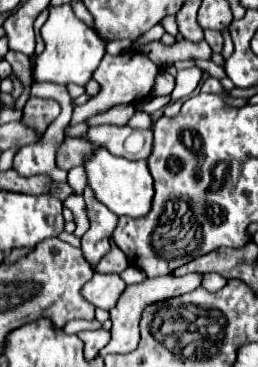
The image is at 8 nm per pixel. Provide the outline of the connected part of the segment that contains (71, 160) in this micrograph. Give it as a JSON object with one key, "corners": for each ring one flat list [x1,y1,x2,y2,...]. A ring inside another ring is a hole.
{"corners":[[64,137,62,145,58,147,56,161,60,169,72,169,76,165,82,165,92,153,96,151,96,145,88,139,76,139,76,137]]}

